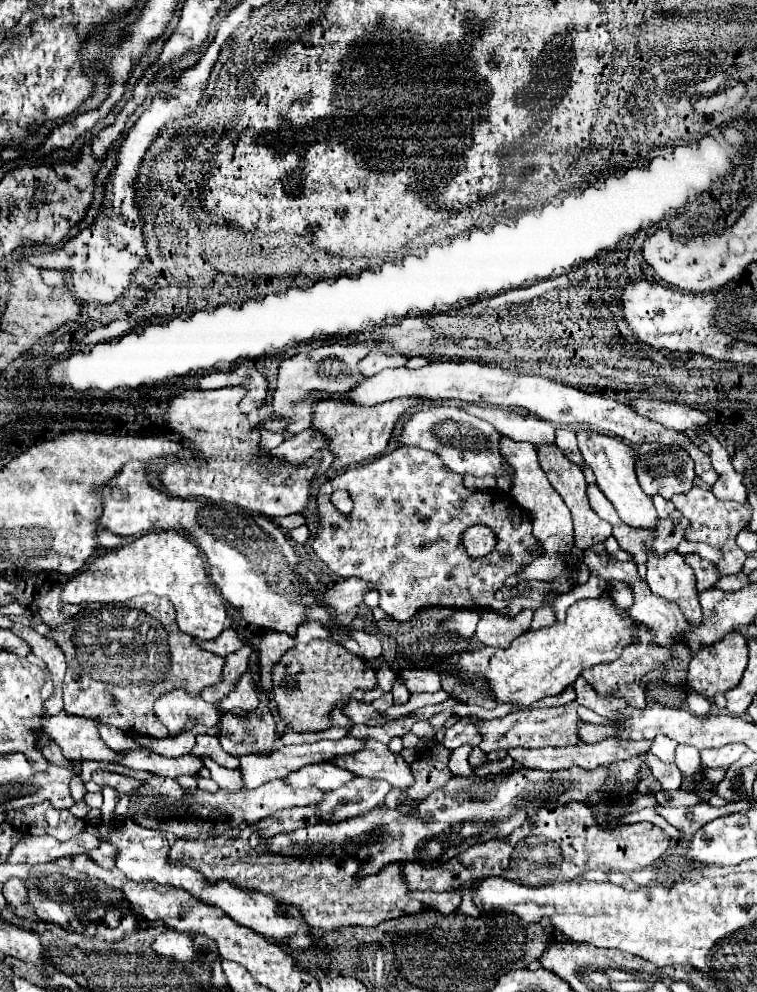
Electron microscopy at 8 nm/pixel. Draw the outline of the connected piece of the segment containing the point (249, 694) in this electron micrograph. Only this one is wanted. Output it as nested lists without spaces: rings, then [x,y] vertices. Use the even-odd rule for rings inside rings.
[[[250,671],[242,673],[240,681],[236,683],[236,689],[228,697],[224,697],[224,701],[220,701],[220,713],[222,715],[230,713],[236,707],[244,709],[246,713],[252,713],[258,707],[258,693],[256,693],[256,687],[252,683]]]

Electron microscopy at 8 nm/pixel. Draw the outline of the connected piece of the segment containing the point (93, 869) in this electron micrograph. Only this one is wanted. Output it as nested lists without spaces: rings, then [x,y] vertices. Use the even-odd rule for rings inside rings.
[[[87,855],[70,856],[72,867],[81,873],[86,873],[93,879],[102,881],[107,873],[107,870],[94,864],[94,862]]]

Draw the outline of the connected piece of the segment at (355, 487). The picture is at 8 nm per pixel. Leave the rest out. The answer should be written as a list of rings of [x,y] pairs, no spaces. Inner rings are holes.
[[[400,447],[400,449],[396,449],[396,451],[388,453],[388,455],[376,457],[376,459],[370,461],[368,465],[362,465],[362,467],[358,467],[358,469],[348,469],[348,471],[336,475],[334,479],[330,479],[328,483],[324,483],[324,485],[320,487],[320,493],[318,493],[318,511],[320,511],[320,527],[318,527],[316,537],[312,537],[312,549],[314,549],[314,553],[316,553],[338,577],[342,577],[342,579],[360,577],[360,579],[366,579],[366,581],[374,583],[376,589],[378,589],[378,593],[380,593],[380,607],[382,607],[386,613],[390,613],[390,615],[394,615],[396,619],[400,619],[400,621],[410,619],[410,617],[416,613],[416,609],[436,607],[436,605],[452,607],[452,609],[460,609],[460,607],[462,607],[462,609],[494,607],[494,609],[498,609],[498,611],[504,611],[504,609],[506,609],[506,603],[500,603],[500,601],[496,599],[496,591],[500,591],[500,589],[504,587],[504,581],[506,581],[508,575],[518,575],[518,573],[536,557],[536,553],[530,553],[530,551],[542,553],[538,539],[532,535],[532,523],[528,521],[526,511],[520,509],[518,503],[516,503],[508,493],[504,493],[504,491],[500,491],[500,489],[486,491],[486,493],[464,489],[462,475],[456,475],[454,471],[448,471],[448,467],[444,467],[444,463],[442,463],[437,454],[417,447]],[[336,489],[344,489],[344,491],[350,493],[350,497],[352,497],[352,501],[354,501],[354,509],[352,509],[350,513],[340,513],[340,511],[332,505],[330,497],[332,497],[332,493],[334,493]],[[472,525],[486,525],[486,527],[490,527],[490,529],[494,531],[494,535],[496,535],[496,547],[494,547],[494,551],[488,553],[486,557],[470,559],[470,557],[464,553],[464,547],[460,545],[462,531],[468,529],[468,527],[472,527]]]

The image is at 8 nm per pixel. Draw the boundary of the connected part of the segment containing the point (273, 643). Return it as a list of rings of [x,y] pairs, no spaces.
[[[266,633],[258,643],[260,653],[260,687],[270,691],[272,689],[272,667],[280,661],[282,653],[294,645],[294,639],[284,633]]]

